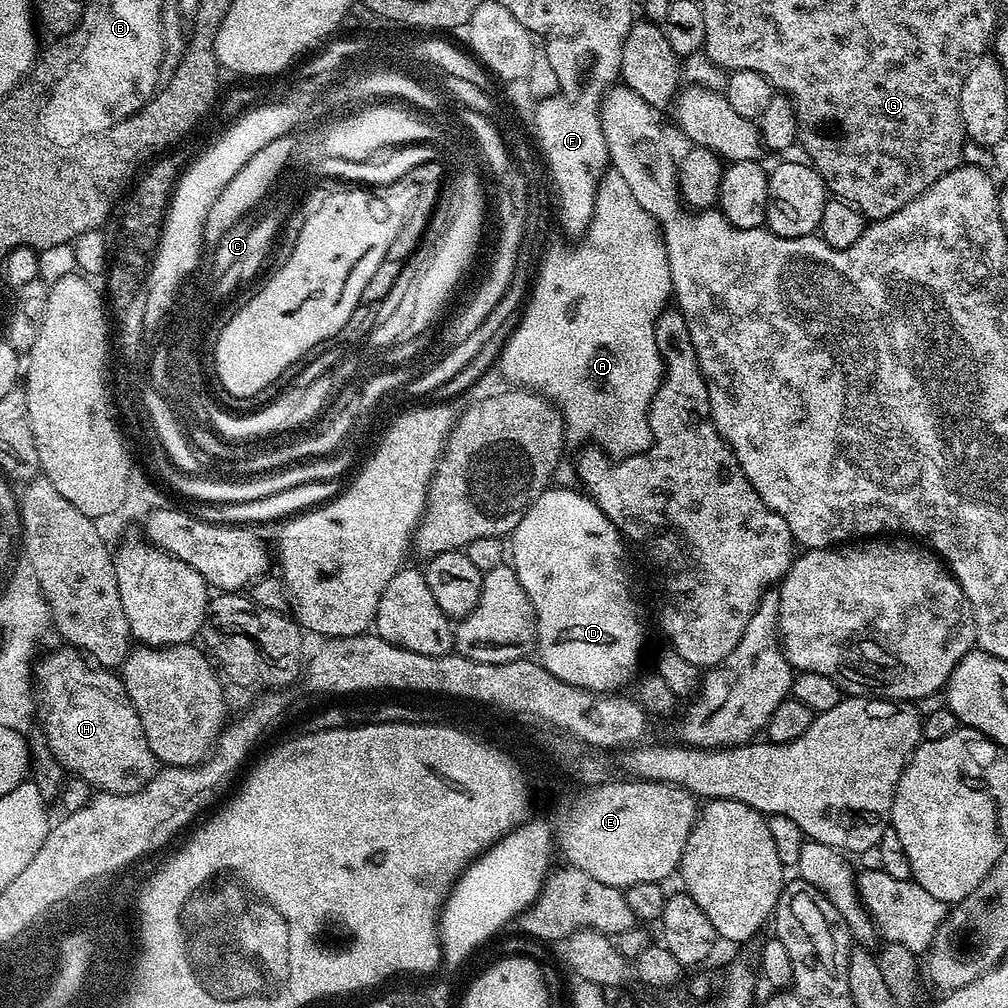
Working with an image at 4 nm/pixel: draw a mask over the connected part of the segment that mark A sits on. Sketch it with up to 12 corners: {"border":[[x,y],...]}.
{"border":[[622,174],[545,262],[498,372],[612,458],[652,444],[673,299]]}

